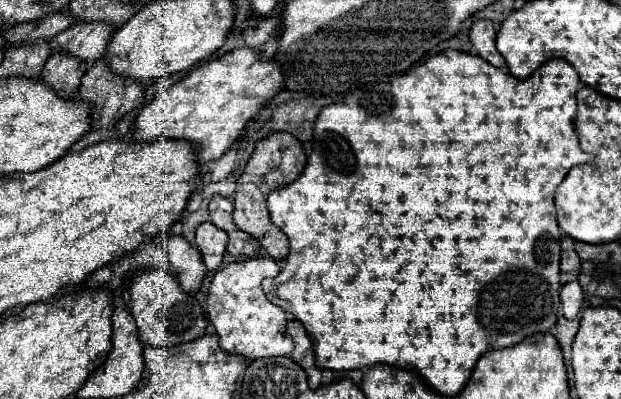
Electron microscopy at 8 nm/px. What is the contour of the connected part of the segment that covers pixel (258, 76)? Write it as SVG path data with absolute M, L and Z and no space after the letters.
M237 47L221 59L193 69L185 79L163 89L143 107L135 119L133 143L151 143L157 137L187 141L195 147L195 161L207 165L219 159L243 133L249 119L261 113L265 101L283 89L283 75L275 61L261 61L261 55L249 47Z

